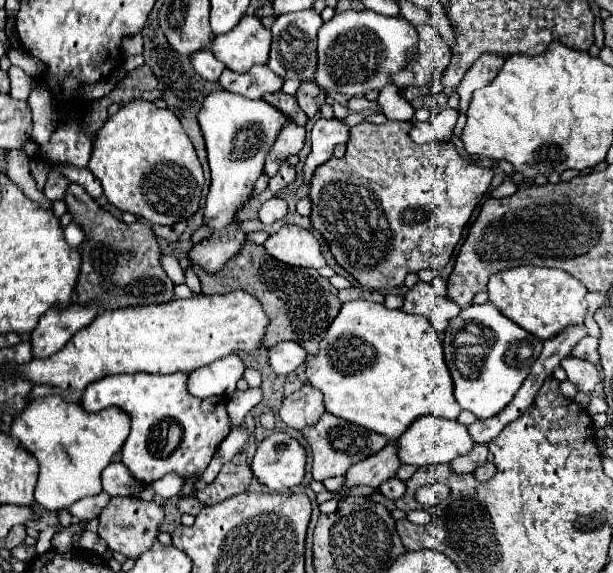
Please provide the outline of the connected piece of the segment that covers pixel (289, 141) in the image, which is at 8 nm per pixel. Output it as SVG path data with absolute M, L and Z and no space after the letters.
M287 125L279 133L275 145L271 147L271 151L267 155L267 161L265 161L263 173L267 177L273 177L277 173L277 169L281 167L281 163L287 161L289 155L297 155L301 151L303 143L305 143L305 129L299 127L299 125Z

